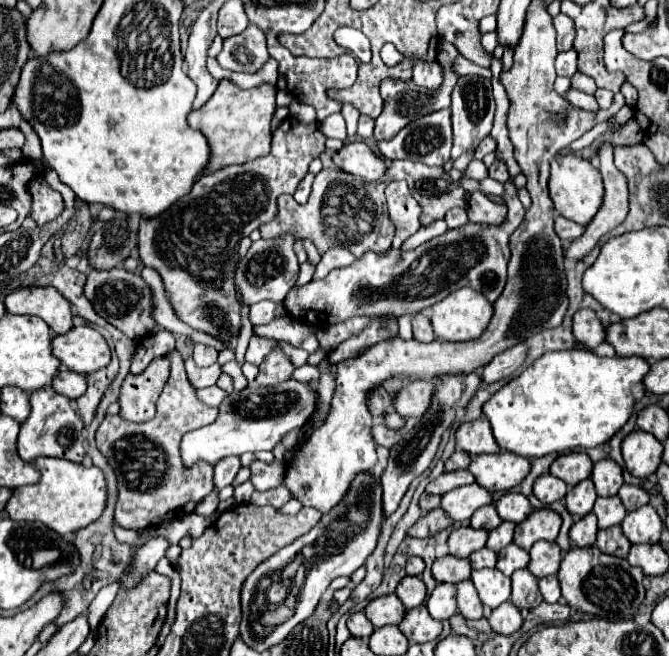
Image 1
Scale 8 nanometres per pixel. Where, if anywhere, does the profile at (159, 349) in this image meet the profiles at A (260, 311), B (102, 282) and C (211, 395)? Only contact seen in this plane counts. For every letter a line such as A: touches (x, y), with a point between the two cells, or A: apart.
A: apart
B: touches (146, 334)
C: apart

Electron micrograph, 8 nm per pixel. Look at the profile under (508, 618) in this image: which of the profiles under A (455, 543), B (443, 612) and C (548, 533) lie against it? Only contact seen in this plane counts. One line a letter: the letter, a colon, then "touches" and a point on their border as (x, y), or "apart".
A: apart
B: apart
C: apart

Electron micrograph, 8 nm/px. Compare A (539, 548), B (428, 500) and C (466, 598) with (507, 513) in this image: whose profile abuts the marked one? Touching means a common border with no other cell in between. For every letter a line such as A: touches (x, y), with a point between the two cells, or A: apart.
A: apart
B: apart
C: apart

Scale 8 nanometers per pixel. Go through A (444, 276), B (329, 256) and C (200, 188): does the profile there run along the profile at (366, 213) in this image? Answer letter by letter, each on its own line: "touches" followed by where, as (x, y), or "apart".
A: touches (373, 251)
B: touches (341, 246)
C: touches (276, 209)

